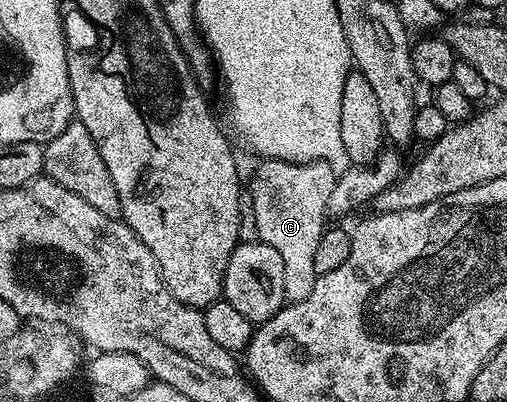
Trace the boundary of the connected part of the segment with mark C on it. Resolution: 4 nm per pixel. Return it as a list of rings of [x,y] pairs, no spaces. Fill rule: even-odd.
[[[263,159],[250,180],[248,208],[254,211],[257,239],[272,246],[284,258],[284,290],[287,301],[303,300],[316,286],[316,245],[328,224],[329,194],[336,179],[325,160],[297,164]],[[327,220],[327,221],[326,221]]]

